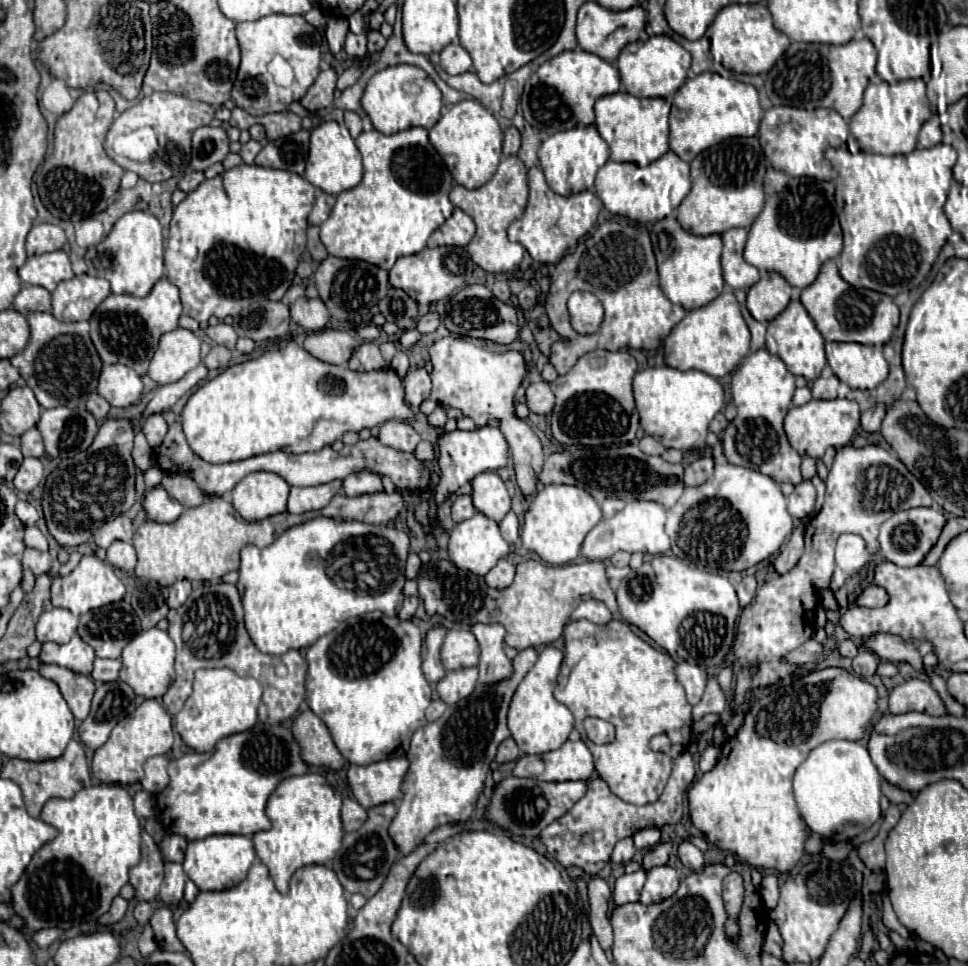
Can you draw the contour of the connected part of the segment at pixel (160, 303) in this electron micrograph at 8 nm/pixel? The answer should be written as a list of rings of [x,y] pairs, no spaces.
[[[161,278],[145,298],[137,298],[131,294],[121,294],[121,296],[109,294],[97,306],[97,310],[89,320],[91,340],[103,364],[123,362],[125,366],[139,370],[139,374],[143,376],[155,354],[159,338],[165,332],[171,332],[177,328],[179,316],[181,316],[179,290],[171,282],[167,282],[167,278]]]

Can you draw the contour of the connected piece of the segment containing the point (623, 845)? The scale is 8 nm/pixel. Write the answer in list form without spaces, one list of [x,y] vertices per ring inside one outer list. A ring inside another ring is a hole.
[[[623,838],[617,842],[613,854],[611,854],[611,862],[617,862],[617,864],[627,864],[635,854],[635,845],[633,838]]]

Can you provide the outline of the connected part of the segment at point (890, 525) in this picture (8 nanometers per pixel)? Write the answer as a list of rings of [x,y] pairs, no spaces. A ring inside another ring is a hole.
[[[933,506],[897,512],[881,526],[881,532],[879,532],[881,554],[885,556],[885,560],[889,560],[897,566],[905,566],[905,568],[917,566],[917,564],[921,564],[925,554],[931,550],[931,546],[937,542],[943,526],[945,526],[945,514]]]

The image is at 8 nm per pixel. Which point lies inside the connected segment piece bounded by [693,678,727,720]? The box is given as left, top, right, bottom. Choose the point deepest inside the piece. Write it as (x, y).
(713, 702)

